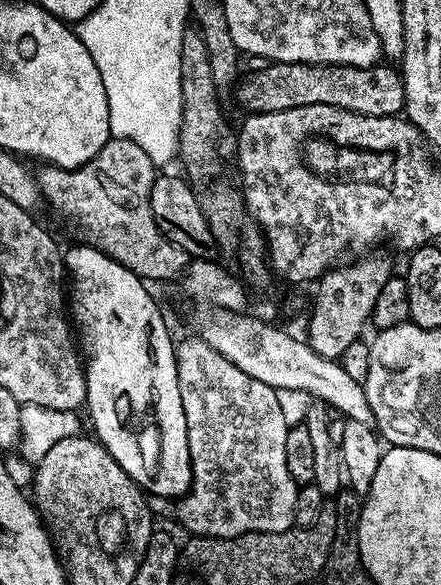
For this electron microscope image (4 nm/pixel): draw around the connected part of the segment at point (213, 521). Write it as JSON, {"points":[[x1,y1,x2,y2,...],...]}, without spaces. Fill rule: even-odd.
{"points":[[192,336,179,340,175,350,191,457,191,488,177,502,184,528,192,535,221,538,290,530,295,526,297,483,289,476,289,464,285,464,285,436,289,427,277,400,277,390,241,372,200,336]]}

